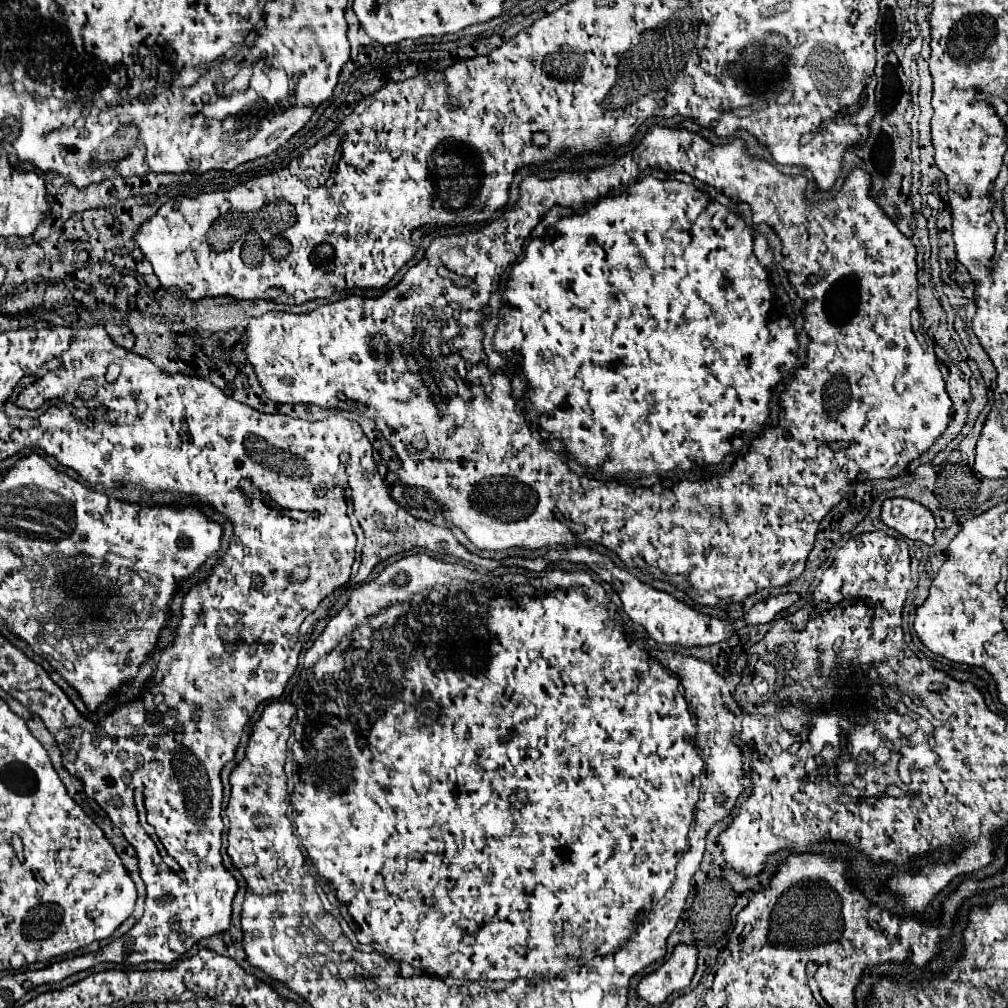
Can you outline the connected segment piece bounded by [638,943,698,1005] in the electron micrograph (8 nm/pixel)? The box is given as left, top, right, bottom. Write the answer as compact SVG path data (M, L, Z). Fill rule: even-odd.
M676 945L672 957L660 969L656 969L640 981L638 997L652 1005L662 1005L668 999L668 995L690 985L696 973L696 961L698 949L694 945Z

